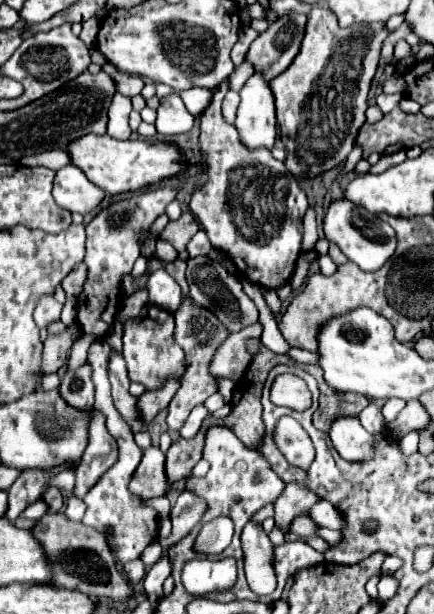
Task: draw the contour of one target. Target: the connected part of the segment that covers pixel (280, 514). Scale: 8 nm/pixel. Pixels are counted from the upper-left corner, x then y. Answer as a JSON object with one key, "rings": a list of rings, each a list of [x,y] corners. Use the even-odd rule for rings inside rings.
{"rings":[[[288,484],[280,498],[274,502],[274,521],[284,533],[288,533],[291,522],[298,516],[304,514],[318,496],[314,496],[310,490],[304,490],[298,484]]]}

